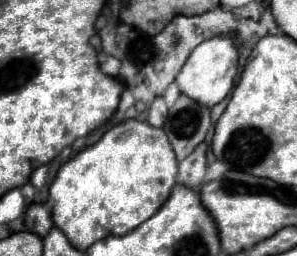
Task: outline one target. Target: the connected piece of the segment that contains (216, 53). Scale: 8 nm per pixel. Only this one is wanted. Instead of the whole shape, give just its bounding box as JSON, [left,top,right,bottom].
[177,34,239,108]

